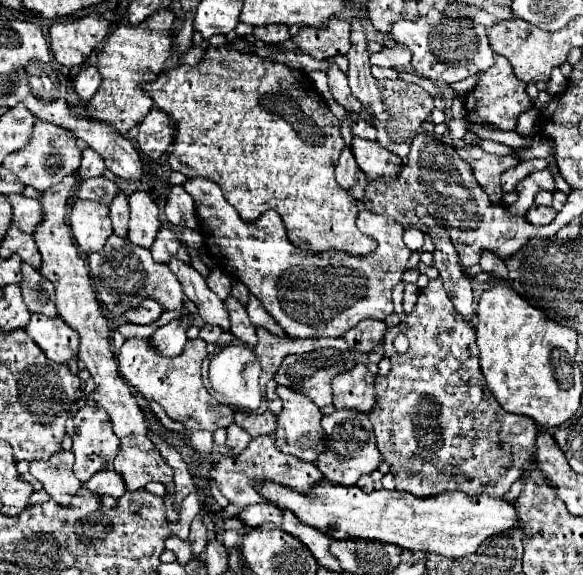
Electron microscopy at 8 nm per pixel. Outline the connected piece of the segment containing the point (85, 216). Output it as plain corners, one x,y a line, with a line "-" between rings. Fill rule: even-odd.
77,200
71,208
71,230
85,254
97,252
105,246
107,238
113,234
109,208
99,206
97,202

